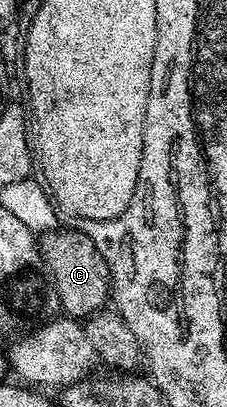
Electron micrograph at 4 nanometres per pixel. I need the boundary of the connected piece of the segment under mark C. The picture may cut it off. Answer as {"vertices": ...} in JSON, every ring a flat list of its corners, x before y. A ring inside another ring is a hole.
{"vertices":[[58,226,40,237,41,261,51,281,55,300,65,307,64,315,69,318,88,318,106,307,111,296,111,281,107,262,95,250,91,238,76,227]]}

